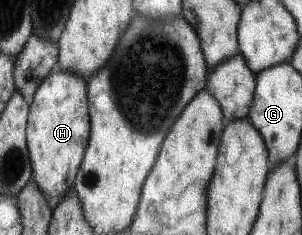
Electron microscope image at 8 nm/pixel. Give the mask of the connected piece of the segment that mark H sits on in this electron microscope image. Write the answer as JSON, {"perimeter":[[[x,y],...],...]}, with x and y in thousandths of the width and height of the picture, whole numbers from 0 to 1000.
{"perimeter":[[[219,298],[166,302],[93,430],[83,600],[113,791],[175,881],[242,800],[245,753],[295,583],[285,345]]]}

